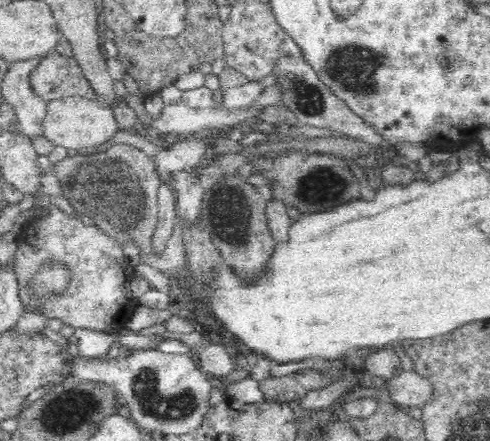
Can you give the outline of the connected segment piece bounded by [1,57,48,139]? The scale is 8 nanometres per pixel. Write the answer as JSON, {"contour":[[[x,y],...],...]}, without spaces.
{"contour":[[[42,57],[16,61],[9,68],[2,81],[4,101],[12,105],[18,117],[20,131],[30,139],[43,136],[42,120],[46,116],[47,100],[34,92],[31,72],[41,63]]]}

